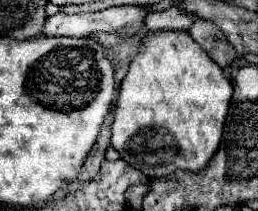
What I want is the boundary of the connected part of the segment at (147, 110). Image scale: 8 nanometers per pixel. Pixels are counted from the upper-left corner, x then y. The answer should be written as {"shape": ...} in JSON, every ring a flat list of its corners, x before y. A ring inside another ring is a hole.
{"shape":[[187,31,147,33,139,53,129,65,127,77,121,83,119,99,113,109,111,145,121,159,137,167,149,179,165,179,177,169,203,171,219,149,231,95,233,85,225,71,209,59,209,55,191,39]]}

